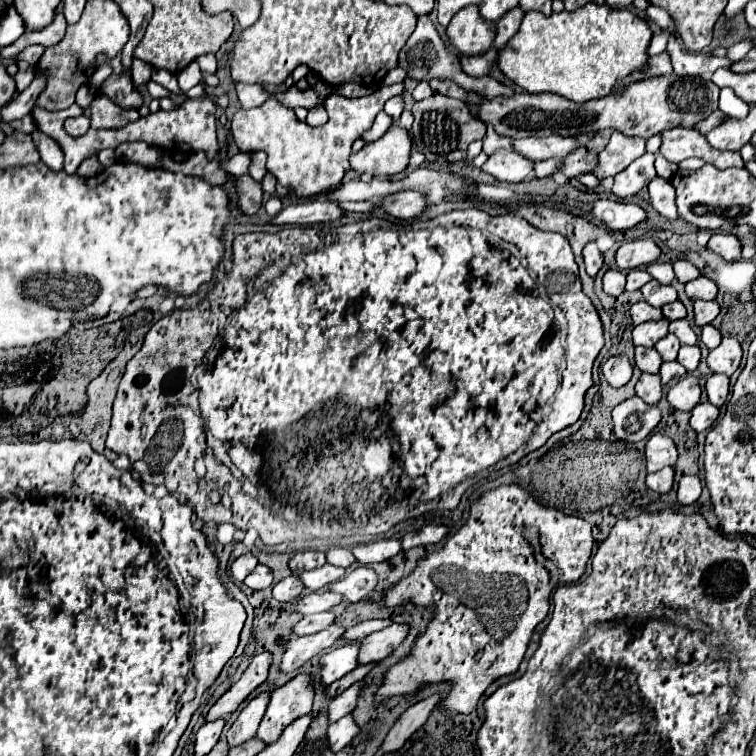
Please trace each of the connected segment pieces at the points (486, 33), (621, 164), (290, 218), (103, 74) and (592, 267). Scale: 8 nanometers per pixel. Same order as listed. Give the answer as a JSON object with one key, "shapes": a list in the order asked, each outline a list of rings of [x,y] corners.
{"shapes":[[[[468,5],[452,17],[446,33],[460,55],[482,55],[492,47],[496,23],[482,19],[476,5]]],[[[618,131],[612,133],[610,143],[598,155],[596,167],[590,171],[598,179],[614,177],[622,169],[626,169],[632,161],[644,155],[644,139],[642,137],[626,137]]],[[[322,197],[298,205],[284,207],[278,215],[270,219],[272,225],[312,225],[322,221],[336,221],[342,217],[342,209],[334,201],[326,201]]],[[[102,65],[102,67],[98,67],[91,77],[88,86],[92,87],[92,89],[98,89],[111,74],[112,67],[110,67],[110,65]]],[[[588,243],[584,249],[582,249],[582,259],[584,259],[584,265],[586,265],[586,273],[590,277],[594,277],[598,273],[598,269],[602,267],[602,253],[598,251],[596,243]]]]}

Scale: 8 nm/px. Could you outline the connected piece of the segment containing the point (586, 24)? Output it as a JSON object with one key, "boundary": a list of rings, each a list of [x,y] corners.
{"boundary":[[[588,3],[576,11],[560,11],[552,13],[550,17],[544,17],[538,11],[528,11],[522,19],[518,33],[506,43],[504,49],[498,51],[496,65],[510,81],[514,81],[526,93],[556,93],[574,103],[582,103],[610,95],[620,79],[624,79],[632,71],[646,69],[646,49],[650,39],[652,31],[648,23],[626,9]]]}

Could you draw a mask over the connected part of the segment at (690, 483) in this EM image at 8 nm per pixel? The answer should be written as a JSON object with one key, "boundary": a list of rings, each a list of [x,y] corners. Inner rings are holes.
{"boundary":[[[690,475],[682,477],[678,481],[678,503],[692,505],[700,497],[700,491],[702,491],[702,485],[698,477],[690,477]]]}

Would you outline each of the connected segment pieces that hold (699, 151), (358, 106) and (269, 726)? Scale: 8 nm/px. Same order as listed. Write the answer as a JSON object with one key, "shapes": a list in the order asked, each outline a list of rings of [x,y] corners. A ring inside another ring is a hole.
{"shapes":[[[[674,127],[662,133],[660,153],[672,163],[680,163],[688,157],[700,157],[706,163],[716,165],[718,169],[744,165],[738,151],[718,151],[708,145],[702,133],[698,133],[696,129],[686,129],[686,127]]],[[[404,83],[382,85],[372,95],[360,99],[346,99],[332,95],[326,99],[328,123],[322,127],[310,127],[296,119],[292,109],[286,109],[280,101],[274,101],[270,95],[260,107],[240,109],[232,117],[232,135],[240,151],[264,151],[268,155],[268,171],[278,179],[280,185],[292,187],[296,197],[314,197],[326,193],[340,185],[344,177],[344,167],[338,159],[350,157],[350,145],[372,127],[374,117],[382,111],[384,103],[404,93]]],[[[296,675],[286,685],[278,687],[268,701],[268,709],[264,713],[264,719],[258,727],[256,739],[272,745],[278,741],[286,725],[296,721],[298,717],[304,717],[310,713],[312,707],[312,687],[308,675]]]]}

